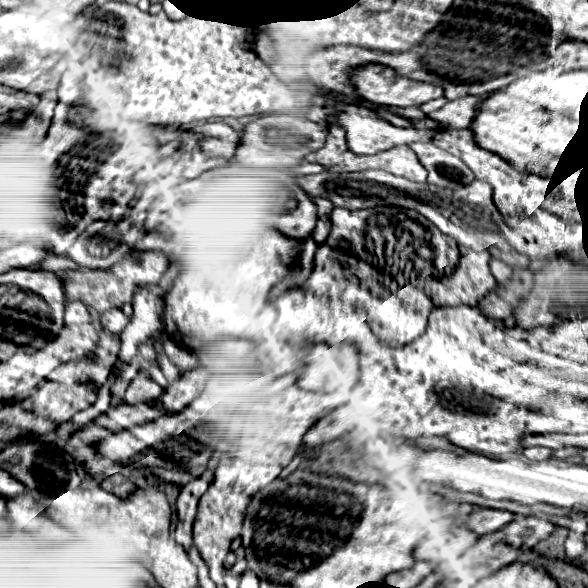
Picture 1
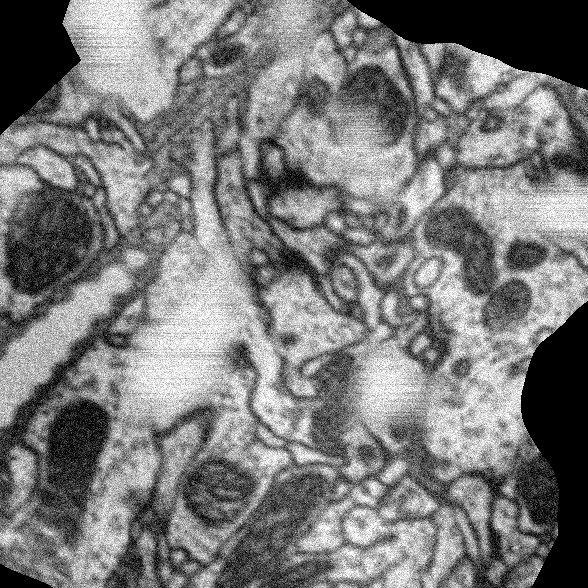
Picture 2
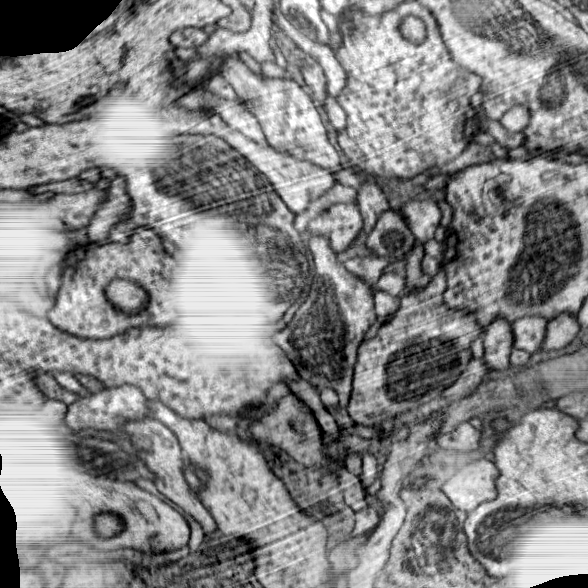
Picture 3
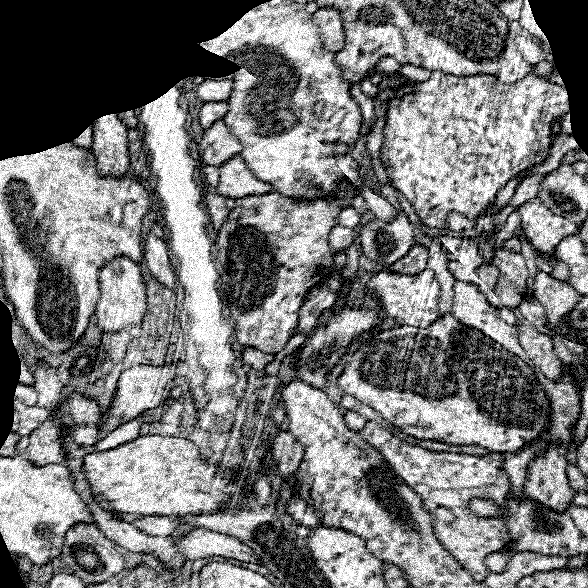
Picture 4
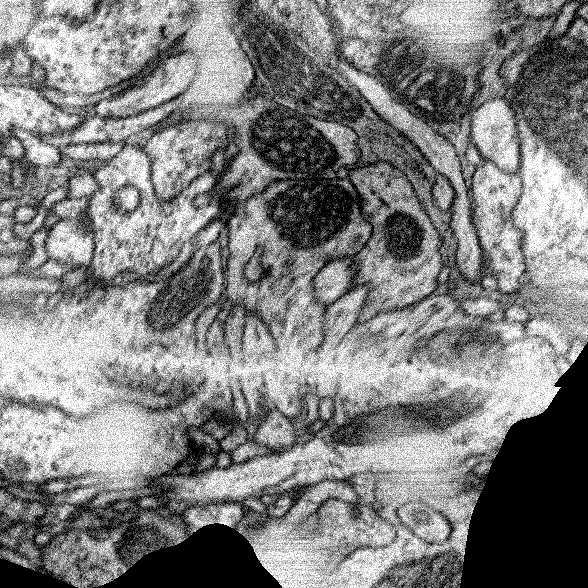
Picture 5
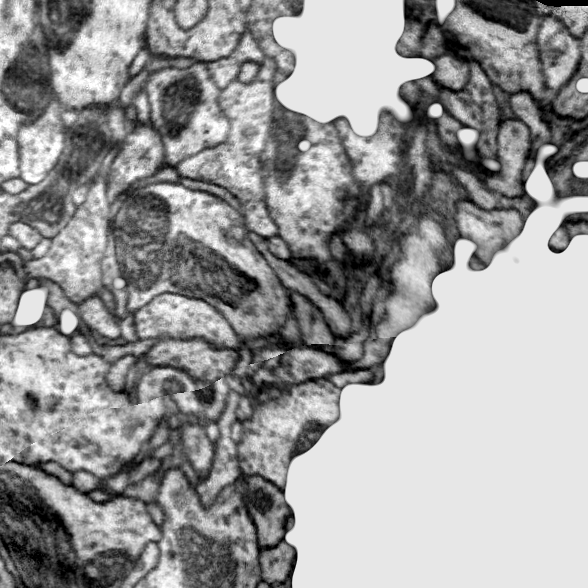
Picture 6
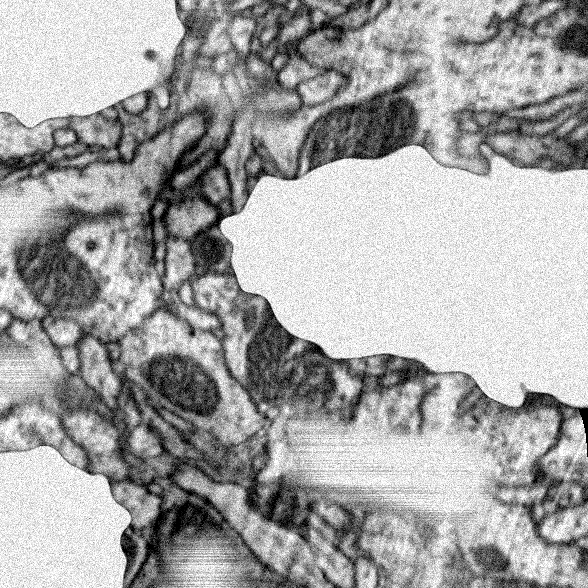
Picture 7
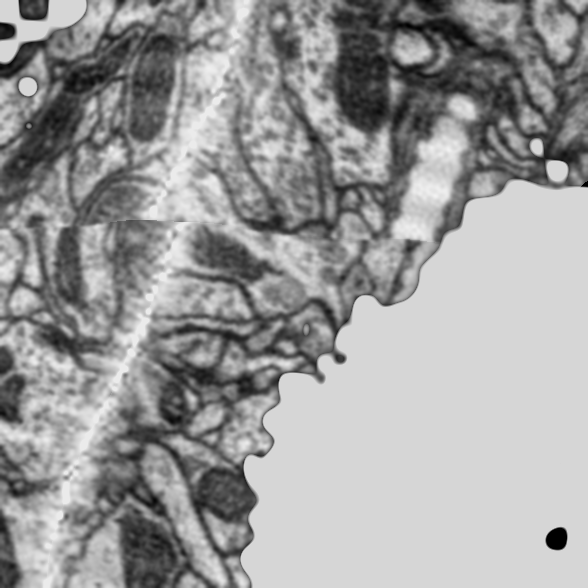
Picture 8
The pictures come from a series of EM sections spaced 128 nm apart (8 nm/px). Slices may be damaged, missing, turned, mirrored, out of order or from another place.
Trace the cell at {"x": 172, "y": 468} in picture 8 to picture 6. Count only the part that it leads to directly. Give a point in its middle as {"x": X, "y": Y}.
{"x": 201, "y": 452}

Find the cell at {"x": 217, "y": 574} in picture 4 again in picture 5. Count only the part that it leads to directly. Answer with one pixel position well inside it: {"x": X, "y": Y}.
{"x": 128, "y": 31}

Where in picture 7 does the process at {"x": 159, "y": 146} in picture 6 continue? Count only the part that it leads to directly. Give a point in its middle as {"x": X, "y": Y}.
{"x": 527, "y": 150}

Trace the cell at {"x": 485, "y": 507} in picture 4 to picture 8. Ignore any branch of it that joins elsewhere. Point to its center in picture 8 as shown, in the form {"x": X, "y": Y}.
{"x": 152, "y": 92}

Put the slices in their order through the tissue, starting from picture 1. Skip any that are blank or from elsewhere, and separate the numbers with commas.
1, 2, 8, 6, 4, 3, 7, 5

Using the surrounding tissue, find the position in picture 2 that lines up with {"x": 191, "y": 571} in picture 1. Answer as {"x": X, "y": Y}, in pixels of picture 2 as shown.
{"x": 99, "y": 127}

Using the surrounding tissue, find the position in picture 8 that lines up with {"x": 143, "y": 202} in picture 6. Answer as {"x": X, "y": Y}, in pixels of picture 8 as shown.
{"x": 113, "y": 189}

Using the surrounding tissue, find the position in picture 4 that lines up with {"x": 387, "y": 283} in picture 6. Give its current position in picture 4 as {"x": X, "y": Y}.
{"x": 254, "y": 456}

